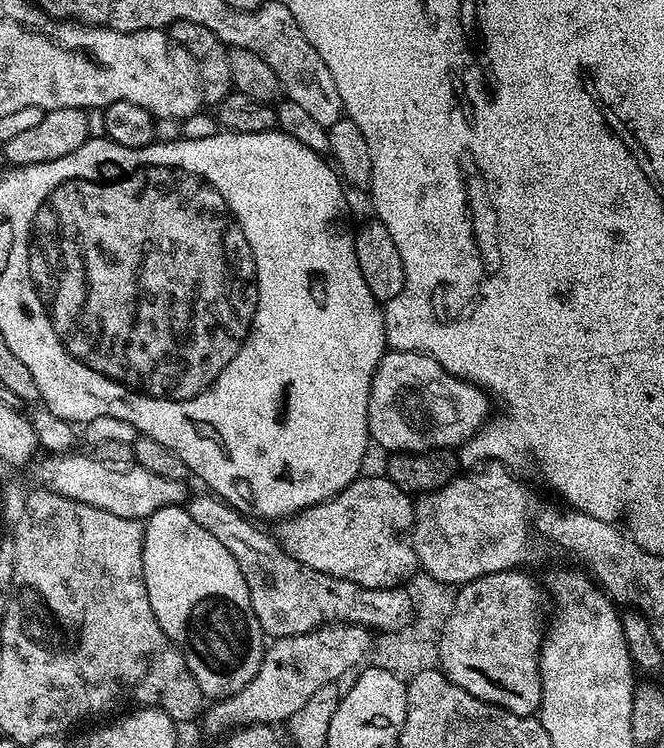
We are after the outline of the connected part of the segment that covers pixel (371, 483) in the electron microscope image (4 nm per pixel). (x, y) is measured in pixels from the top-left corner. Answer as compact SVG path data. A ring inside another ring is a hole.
M361 475L353 484L348 484L337 496L329 496L312 508L291 519L279 542L292 557L322 574L354 582L360 588L399 588L418 572L416 549L412 547L410 533L414 527L414 500L409 493L398 490L387 475Z

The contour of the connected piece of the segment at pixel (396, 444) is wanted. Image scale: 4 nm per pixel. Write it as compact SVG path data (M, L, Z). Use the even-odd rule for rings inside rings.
M385 351L372 379L368 399L368 434L385 448L385 453L456 450L485 427L490 396L481 385L450 374L432 356L423 352Z

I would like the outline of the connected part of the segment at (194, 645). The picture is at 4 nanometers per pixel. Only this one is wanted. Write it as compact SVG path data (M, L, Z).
M168 504L165 508L159 508L153 516L148 517L142 531L142 574L146 594L150 598L150 610L154 610L158 626L168 641L184 655L186 666L190 674L194 674L205 697L218 701L225 696L238 694L238 690L242 690L242 686L246 686L254 674L258 674L258 666L262 666L266 637L250 606L246 578L242 578L242 570L238 570L238 562L234 562L234 554L230 554L230 550L226 550L226 546L222 546L222 542L218 542L210 530L202 530L202 526L190 518L184 506Z

